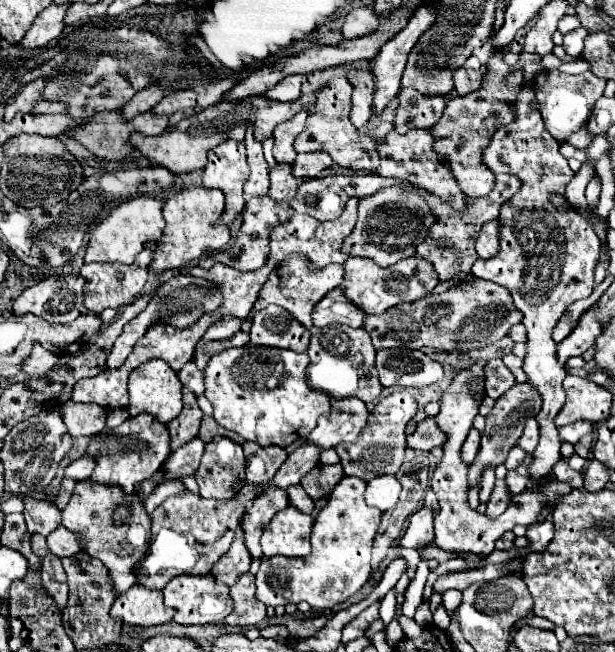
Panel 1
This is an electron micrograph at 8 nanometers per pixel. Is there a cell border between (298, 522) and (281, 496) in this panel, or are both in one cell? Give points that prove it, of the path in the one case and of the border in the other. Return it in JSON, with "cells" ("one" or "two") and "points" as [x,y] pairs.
{"cells":"two","points":[[264,557],[260,544],[263,529],[279,511],[283,511],[288,506]]}

